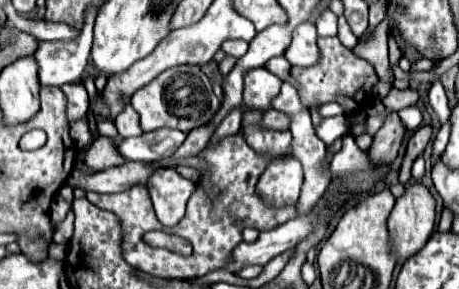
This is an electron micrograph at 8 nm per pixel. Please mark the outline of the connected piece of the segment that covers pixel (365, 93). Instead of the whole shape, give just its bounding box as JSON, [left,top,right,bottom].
[290,36,378,114]

